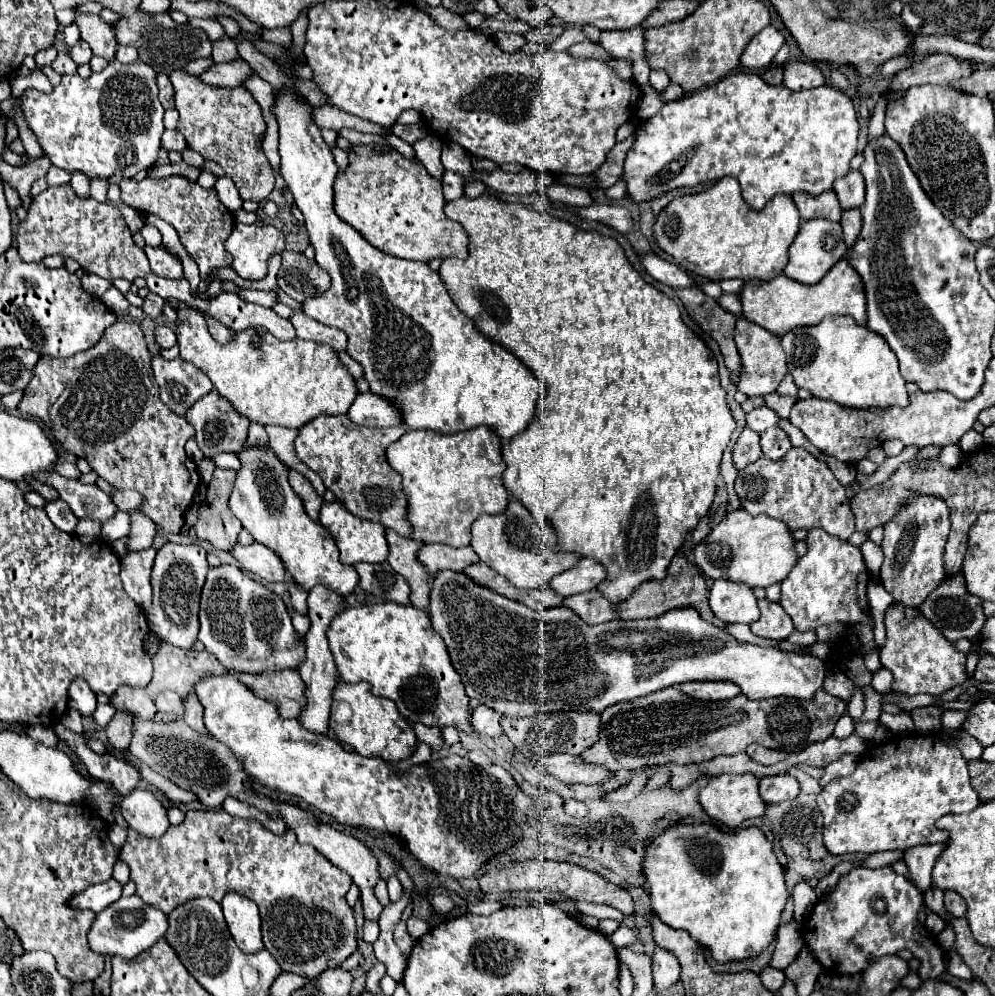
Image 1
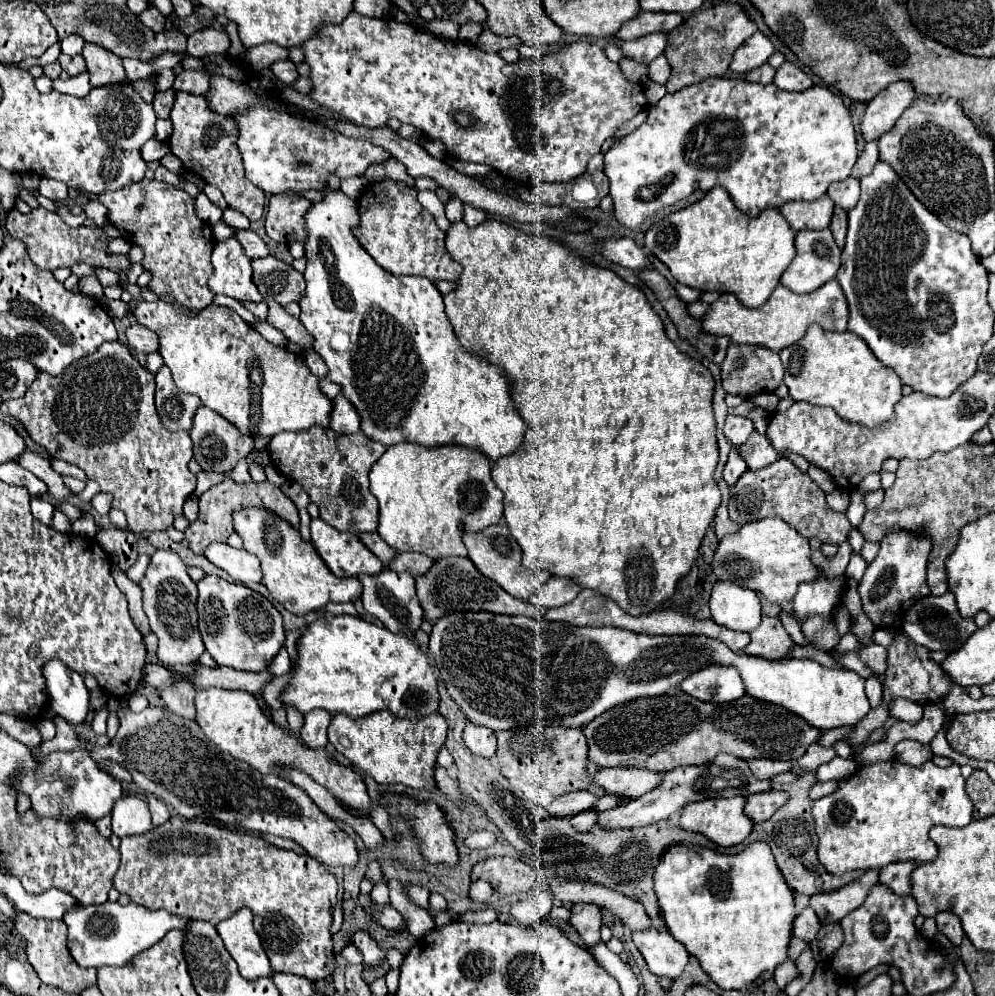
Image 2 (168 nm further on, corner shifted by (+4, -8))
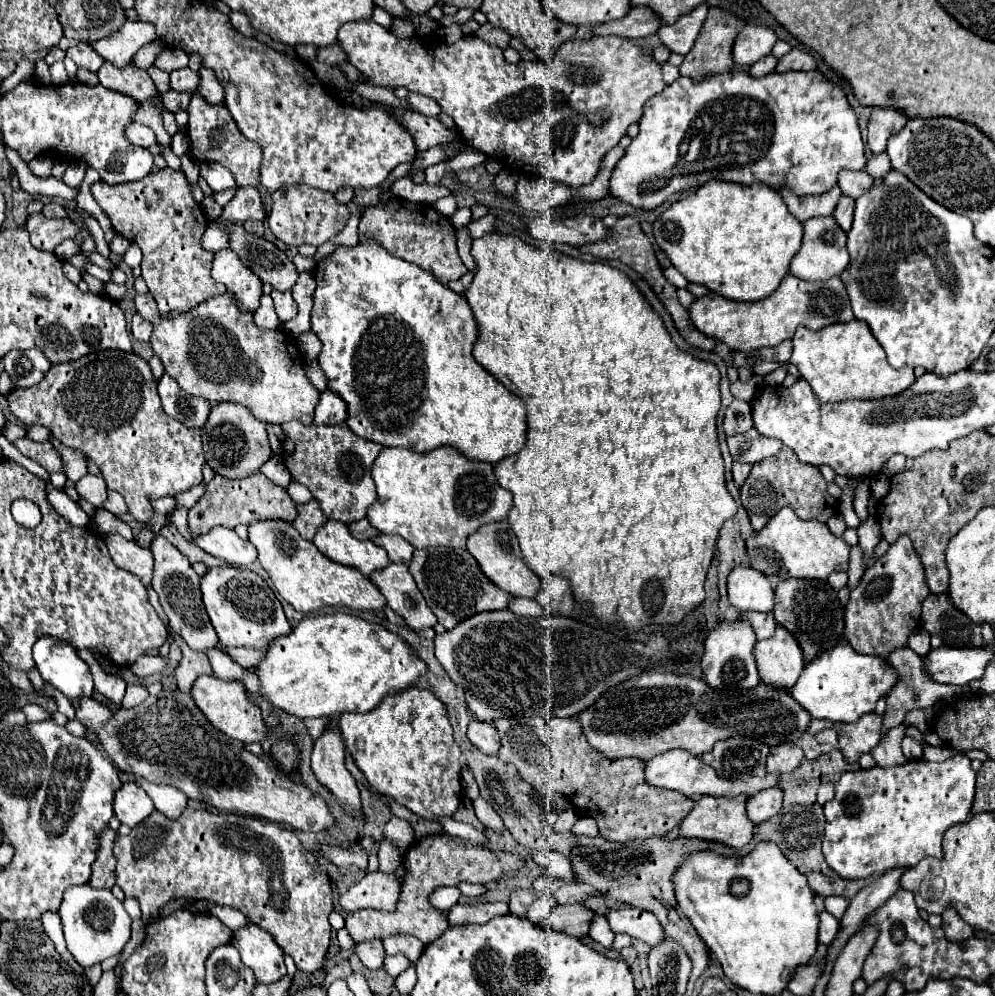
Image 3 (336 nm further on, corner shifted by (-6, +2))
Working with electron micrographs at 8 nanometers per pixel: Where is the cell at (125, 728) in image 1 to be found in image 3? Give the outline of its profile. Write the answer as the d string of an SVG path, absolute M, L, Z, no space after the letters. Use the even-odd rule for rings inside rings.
M132 683L132 685L128 685L126 695L124 695L120 707L124 707L124 709L132 709L132 707L140 705L146 697L148 697L148 689L142 687L140 683Z

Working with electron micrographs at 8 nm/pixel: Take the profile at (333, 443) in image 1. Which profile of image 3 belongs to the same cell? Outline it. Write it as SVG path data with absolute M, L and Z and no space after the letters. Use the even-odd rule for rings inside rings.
M296 419L282 425L284 431L284 449L282 459L294 481L306 485L318 499L322 511L328 519L342 523L354 523L366 517L368 507L376 501L376 487L372 483L370 467L380 455L382 447L360 439L348 431L348 425L304 425ZM310 469L310 471L308 471ZM316 475L326 475L318 479Z

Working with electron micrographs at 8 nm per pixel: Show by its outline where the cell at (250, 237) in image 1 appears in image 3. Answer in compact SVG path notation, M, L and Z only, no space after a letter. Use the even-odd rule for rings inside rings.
M220 249L216 253L214 263L212 263L212 277L218 283L224 283L226 289L236 295L242 309L252 311L252 313L256 311L256 307L260 305L260 297L262 297L262 281L252 271L248 271L248 267L244 267L244 263L240 263L240 257L232 249Z

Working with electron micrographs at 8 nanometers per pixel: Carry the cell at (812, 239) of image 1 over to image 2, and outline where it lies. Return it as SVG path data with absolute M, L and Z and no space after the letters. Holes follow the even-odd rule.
M830 229L820 231L798 231L796 233L796 257L788 265L788 269L782 275L782 285L788 287L794 293L810 293L834 279L836 271L840 267L840 249L834 243L834 237Z

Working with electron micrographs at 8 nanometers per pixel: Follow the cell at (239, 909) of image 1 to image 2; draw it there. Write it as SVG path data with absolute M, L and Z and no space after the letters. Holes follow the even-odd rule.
M240 909L234 917L222 921L216 929L224 941L224 947L238 963L238 973L244 979L260 979L274 973L262 941L254 931L250 909Z

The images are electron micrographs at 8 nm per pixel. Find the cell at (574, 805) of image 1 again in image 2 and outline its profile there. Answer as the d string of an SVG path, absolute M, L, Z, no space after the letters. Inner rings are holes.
M720 753L714 761L706 765L682 765L668 771L664 777L664 783L658 789L630 801L628 805L620 805L620 807L600 812L598 823L610 829L646 827L646 825L654 825L662 819L672 817L674 813L682 811L692 801L704 801L714 797L748 797L752 793L768 791L770 785L772 781L760 781L752 775L748 761L728 753Z

